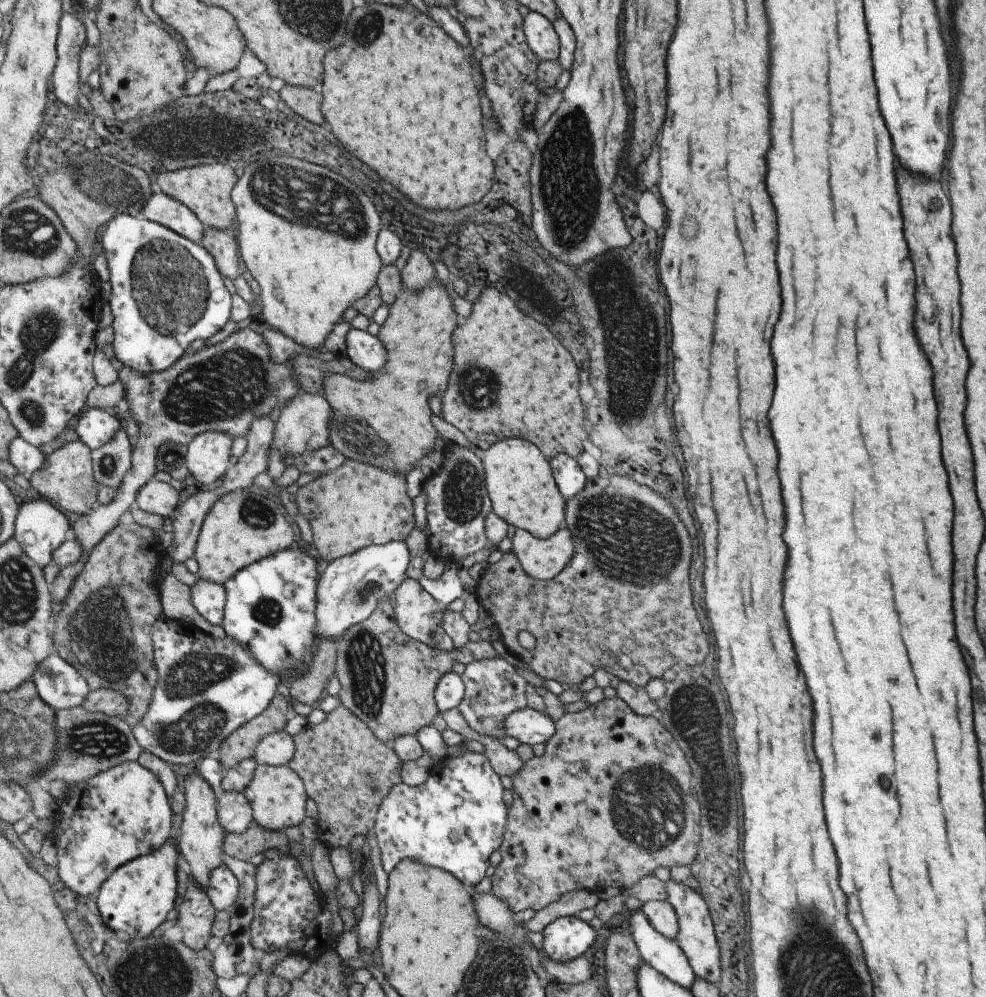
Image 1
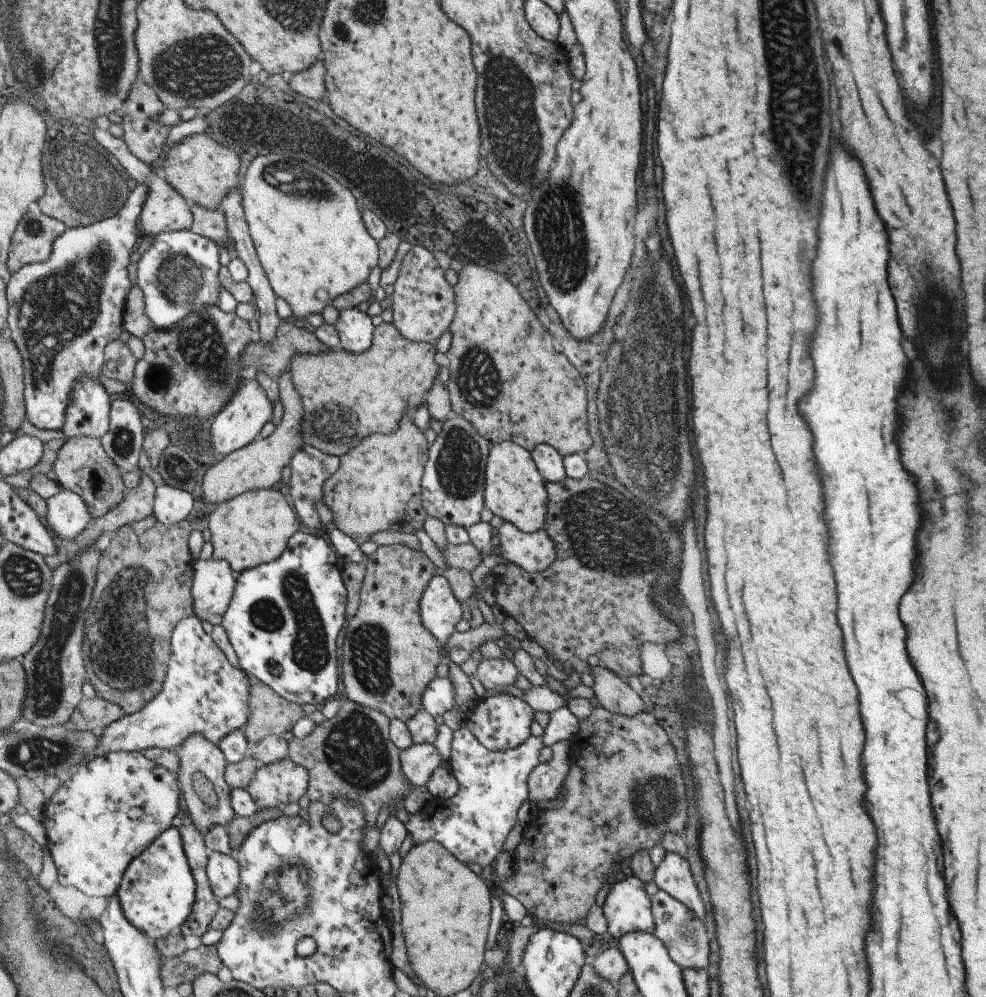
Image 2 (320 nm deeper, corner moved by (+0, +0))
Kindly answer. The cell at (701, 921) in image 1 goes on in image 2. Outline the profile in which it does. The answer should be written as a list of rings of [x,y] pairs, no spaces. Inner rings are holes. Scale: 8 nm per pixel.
[[[665,852],[654,868],[652,880],[659,891],[666,892],[684,904],[699,920],[704,920],[703,902],[691,878],[686,859],[674,852]]]

